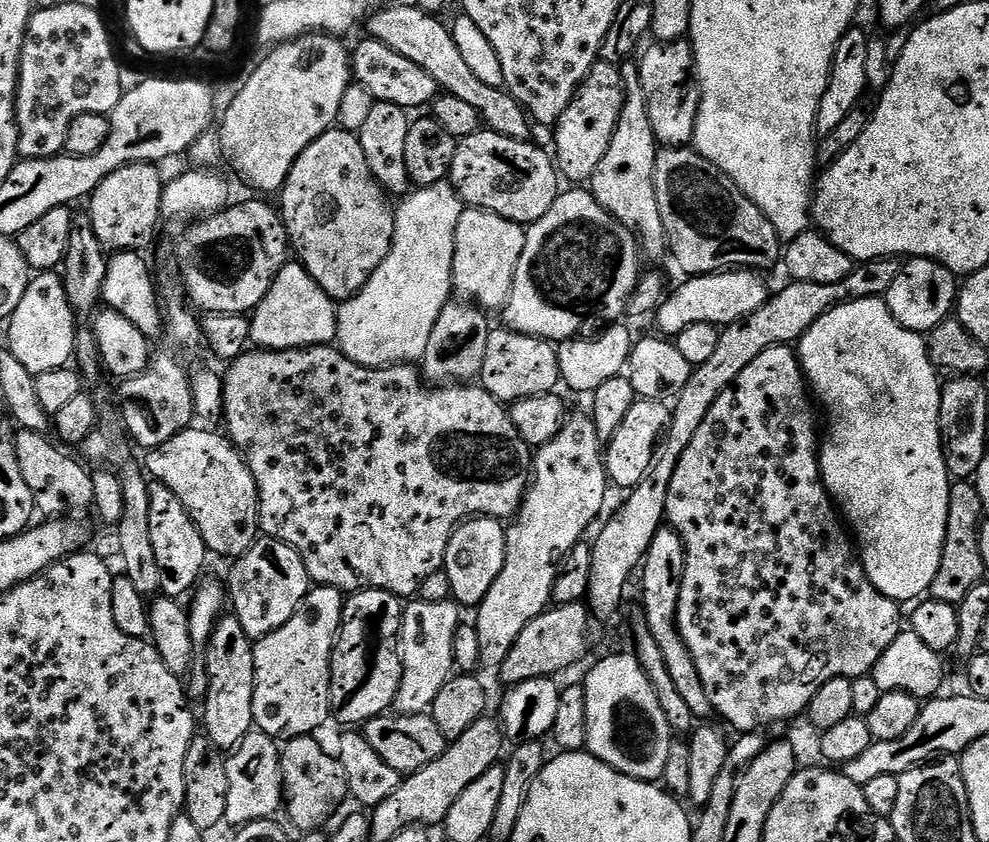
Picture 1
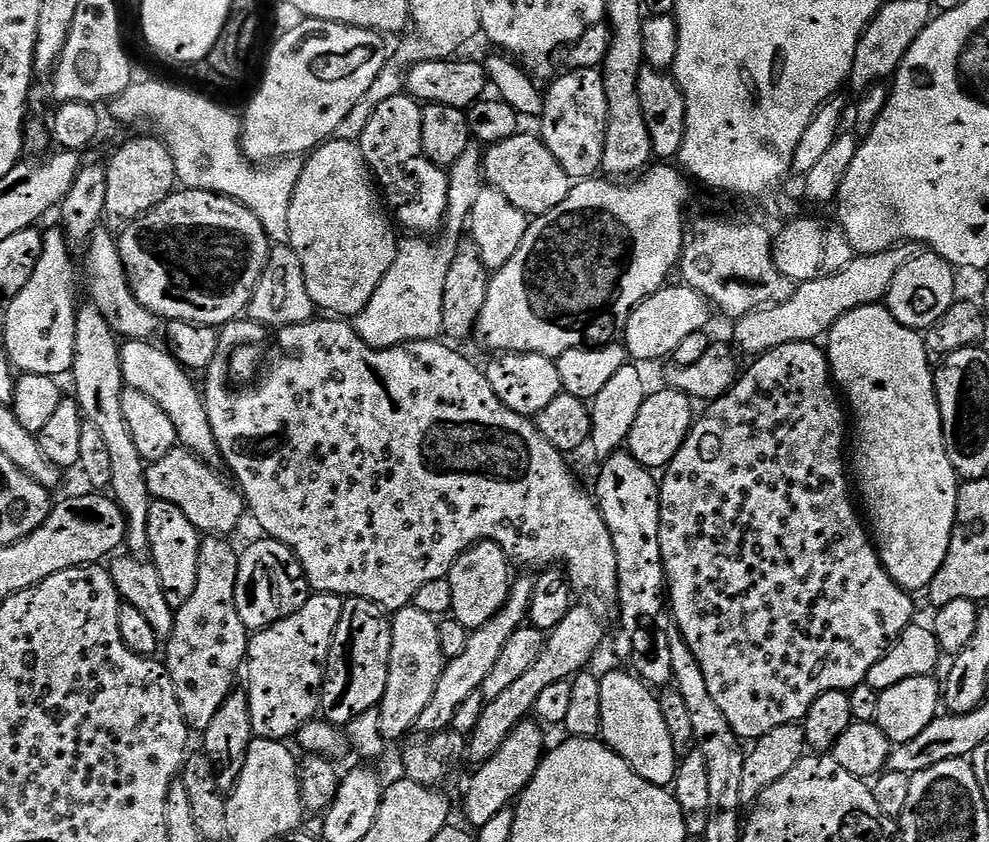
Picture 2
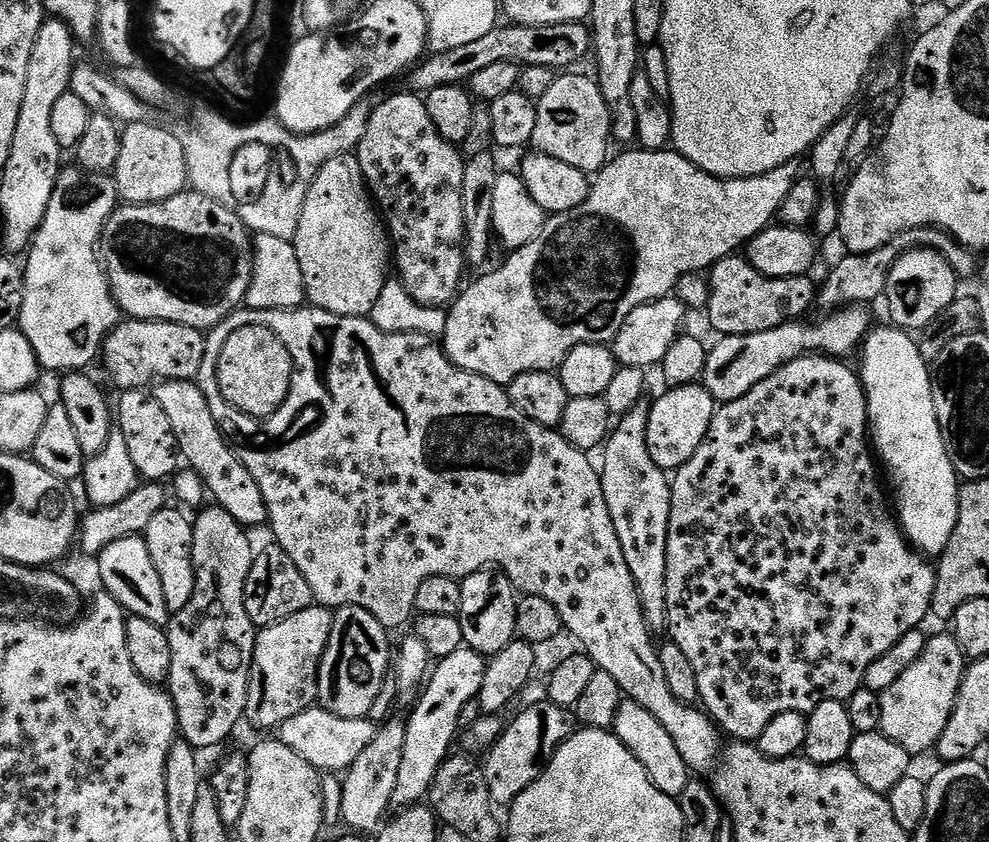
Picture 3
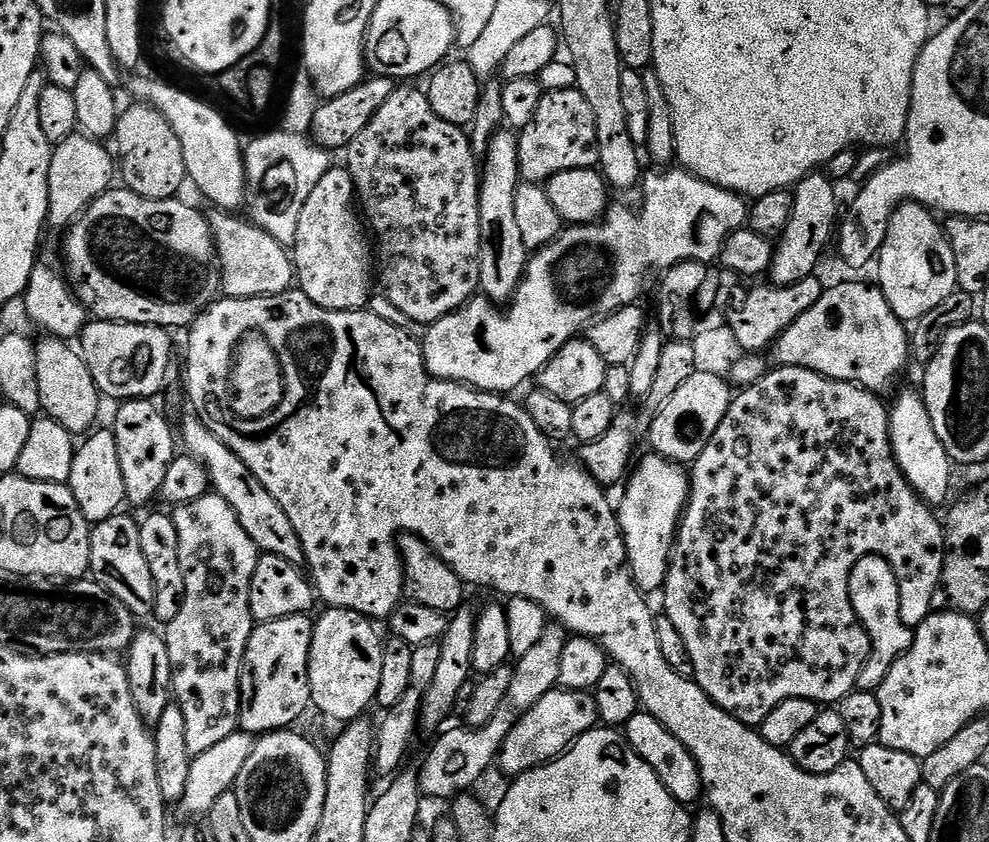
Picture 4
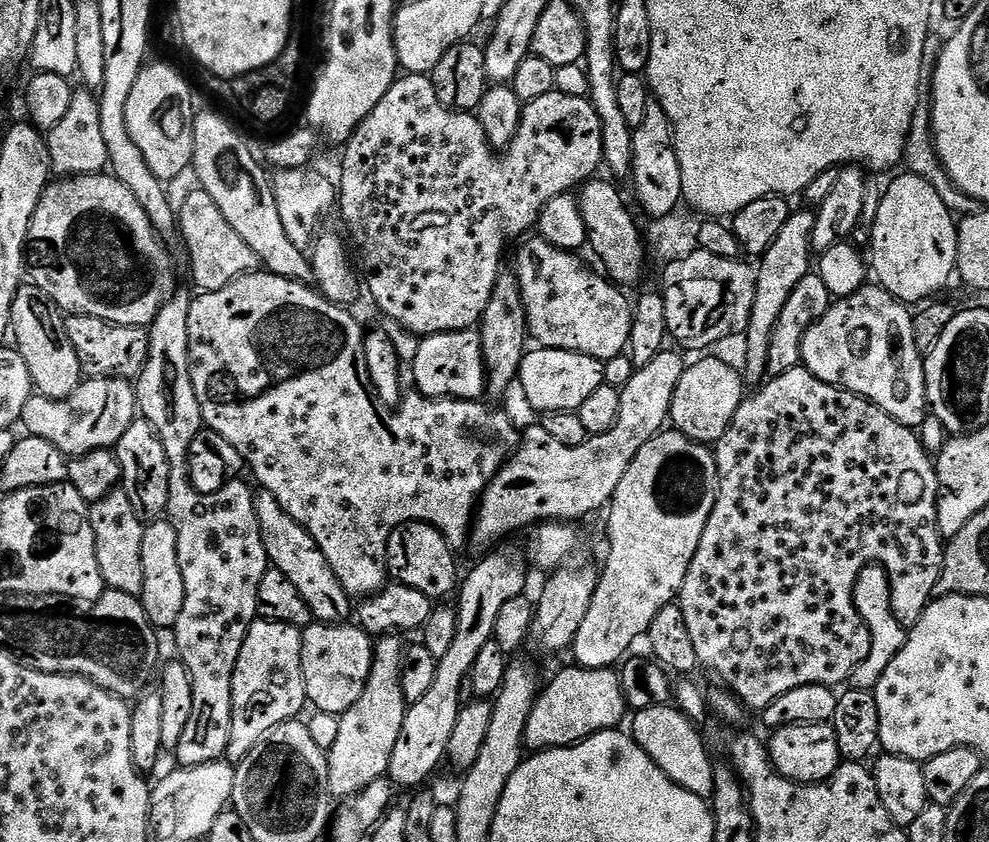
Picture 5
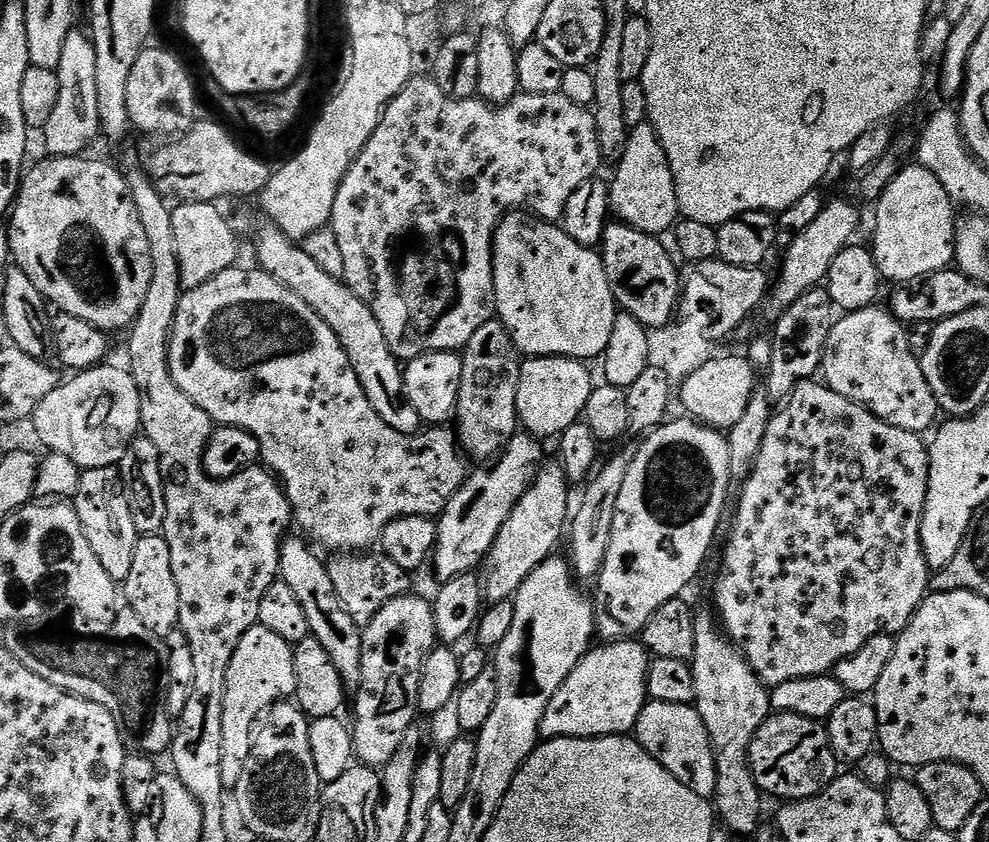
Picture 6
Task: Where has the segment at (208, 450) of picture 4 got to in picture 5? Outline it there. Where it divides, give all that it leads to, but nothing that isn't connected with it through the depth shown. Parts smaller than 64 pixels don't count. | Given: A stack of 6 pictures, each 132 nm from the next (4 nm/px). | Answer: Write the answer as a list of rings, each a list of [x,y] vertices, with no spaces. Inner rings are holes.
[[[263,490],[255,493],[258,526],[262,534],[262,546],[266,546],[271,567],[282,570],[290,583],[302,594],[302,602],[310,606],[313,621],[321,624],[347,624],[354,616],[354,600],[348,591],[338,582],[334,570],[330,570],[330,562],[326,562],[326,554],[318,550],[318,542],[310,538],[310,534],[301,524],[294,522],[282,506],[278,506],[278,498]]]

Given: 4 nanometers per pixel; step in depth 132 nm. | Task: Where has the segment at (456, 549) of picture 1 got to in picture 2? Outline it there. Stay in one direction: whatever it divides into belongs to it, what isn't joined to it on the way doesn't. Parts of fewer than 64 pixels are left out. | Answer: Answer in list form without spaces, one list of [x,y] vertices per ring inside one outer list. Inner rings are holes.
[[[481,540],[462,553],[446,577],[450,582],[450,590],[454,593],[451,619],[462,622],[462,626],[470,630],[486,626],[486,622],[490,622],[508,600],[508,590],[514,579],[513,573],[508,573],[508,568],[510,569],[508,556],[502,546],[492,540]]]

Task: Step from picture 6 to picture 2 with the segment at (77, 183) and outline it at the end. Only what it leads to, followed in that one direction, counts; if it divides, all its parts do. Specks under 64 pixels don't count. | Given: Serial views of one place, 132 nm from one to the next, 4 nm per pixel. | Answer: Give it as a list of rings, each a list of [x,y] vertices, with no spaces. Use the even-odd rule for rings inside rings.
[[[184,188],[173,191],[157,208],[151,208],[125,228],[118,243],[134,298],[157,318],[223,326],[247,313],[250,298],[266,270],[270,238],[262,222],[238,200],[217,192]]]

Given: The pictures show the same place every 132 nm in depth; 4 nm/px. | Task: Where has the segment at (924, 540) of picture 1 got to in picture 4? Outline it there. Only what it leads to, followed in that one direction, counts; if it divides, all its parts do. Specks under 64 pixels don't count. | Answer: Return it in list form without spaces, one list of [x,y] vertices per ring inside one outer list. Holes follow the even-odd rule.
[[[919,391],[904,392],[896,401],[891,401],[888,421],[892,449],[898,466],[904,471],[904,477],[925,502],[939,506],[952,488],[954,465],[949,460],[938,434],[934,434],[934,422],[930,422],[930,414],[924,405],[923,395]]]

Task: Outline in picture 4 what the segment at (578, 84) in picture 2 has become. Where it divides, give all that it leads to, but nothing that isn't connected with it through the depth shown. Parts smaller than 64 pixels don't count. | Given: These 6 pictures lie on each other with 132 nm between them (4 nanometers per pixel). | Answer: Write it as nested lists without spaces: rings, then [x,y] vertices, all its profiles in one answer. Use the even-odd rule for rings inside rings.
[[[577,87],[570,90],[545,92],[542,102],[538,102],[538,110],[534,110],[534,118],[530,126],[522,129],[518,139],[520,142],[520,175],[529,184],[543,185],[554,174],[562,174],[562,170],[596,168],[600,162],[598,130],[594,126],[594,110],[590,110],[590,102],[582,98]]]

